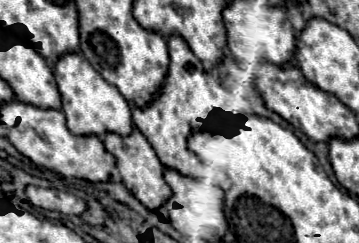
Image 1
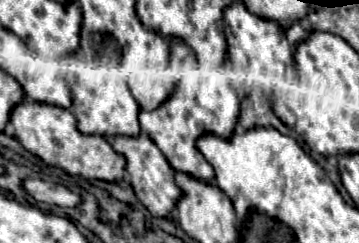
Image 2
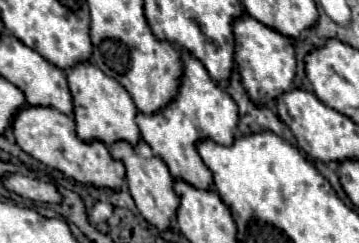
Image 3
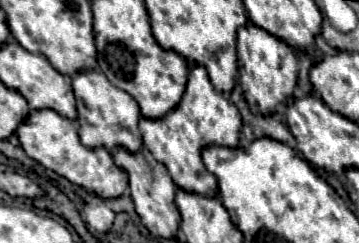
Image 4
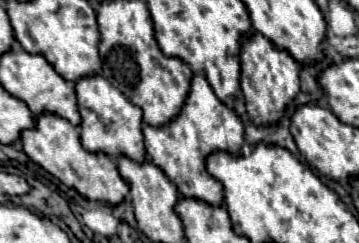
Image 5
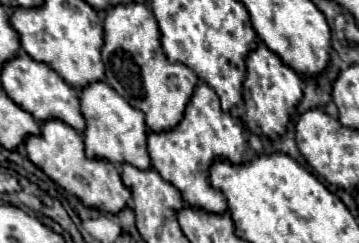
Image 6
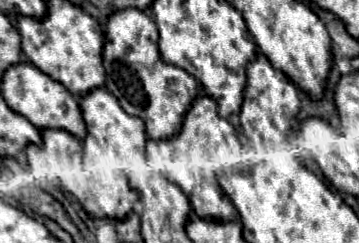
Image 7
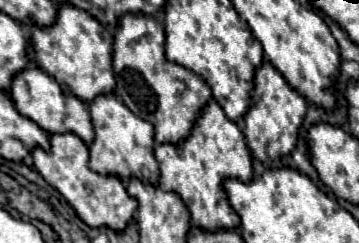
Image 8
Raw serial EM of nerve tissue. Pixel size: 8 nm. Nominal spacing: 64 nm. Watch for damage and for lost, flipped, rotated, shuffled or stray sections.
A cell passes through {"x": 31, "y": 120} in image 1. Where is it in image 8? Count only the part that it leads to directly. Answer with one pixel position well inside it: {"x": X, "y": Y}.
{"x": 101, "y": 202}

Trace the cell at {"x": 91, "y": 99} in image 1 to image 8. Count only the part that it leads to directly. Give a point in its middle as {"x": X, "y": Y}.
{"x": 124, "y": 144}

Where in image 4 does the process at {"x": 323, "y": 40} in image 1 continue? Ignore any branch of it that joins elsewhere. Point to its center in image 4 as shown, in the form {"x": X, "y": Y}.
{"x": 352, "y": 85}

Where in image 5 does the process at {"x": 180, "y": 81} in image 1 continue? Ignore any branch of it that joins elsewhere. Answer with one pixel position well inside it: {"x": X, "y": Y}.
{"x": 180, "y": 149}

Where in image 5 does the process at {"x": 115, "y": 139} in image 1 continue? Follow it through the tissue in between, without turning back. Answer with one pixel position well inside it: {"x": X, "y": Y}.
{"x": 154, "y": 195}

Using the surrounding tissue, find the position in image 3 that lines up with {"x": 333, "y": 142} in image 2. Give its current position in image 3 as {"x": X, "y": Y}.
{"x": 328, "y": 141}

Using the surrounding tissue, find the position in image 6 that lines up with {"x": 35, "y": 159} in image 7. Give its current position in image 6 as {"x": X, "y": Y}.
{"x": 39, "y": 155}

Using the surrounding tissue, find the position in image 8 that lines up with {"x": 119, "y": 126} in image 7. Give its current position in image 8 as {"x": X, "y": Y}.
{"x": 123, "y": 125}

